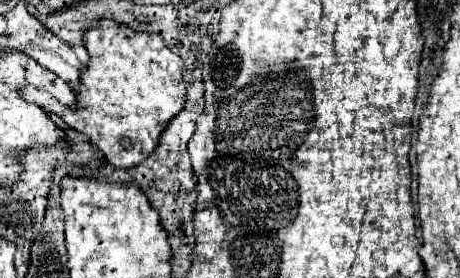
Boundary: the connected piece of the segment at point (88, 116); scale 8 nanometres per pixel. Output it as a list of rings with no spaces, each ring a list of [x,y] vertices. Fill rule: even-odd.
[[[99,19],[95,25],[89,25],[83,35],[83,45],[89,53],[89,61],[81,71],[81,83],[73,89],[77,95],[75,107],[63,107],[53,95],[37,87],[23,87],[19,93],[27,101],[49,107],[65,125],[89,137],[89,141],[103,151],[107,163],[133,167],[155,151],[163,127],[167,127],[185,105],[183,61],[165,45],[163,37],[135,33],[127,25],[109,19]],[[123,137],[131,141],[129,147],[121,145]]]

